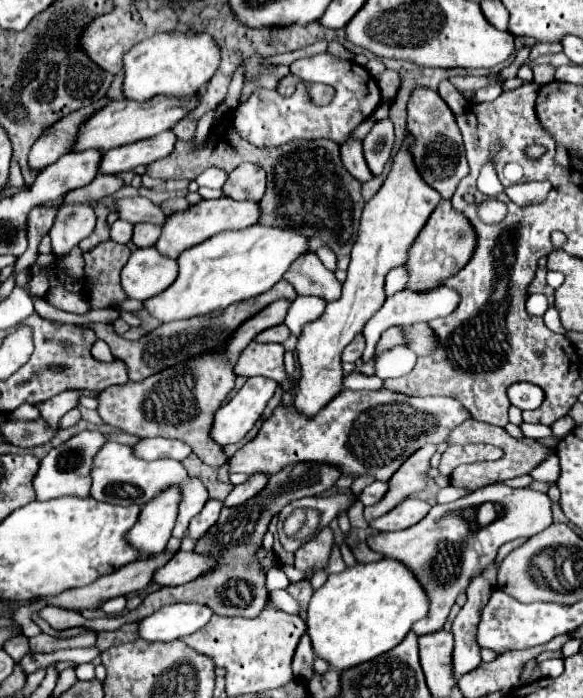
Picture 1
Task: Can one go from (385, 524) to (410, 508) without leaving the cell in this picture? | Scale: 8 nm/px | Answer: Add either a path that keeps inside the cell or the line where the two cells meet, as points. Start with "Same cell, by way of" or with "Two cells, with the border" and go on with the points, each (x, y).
Same cell, by way of (397, 518)

